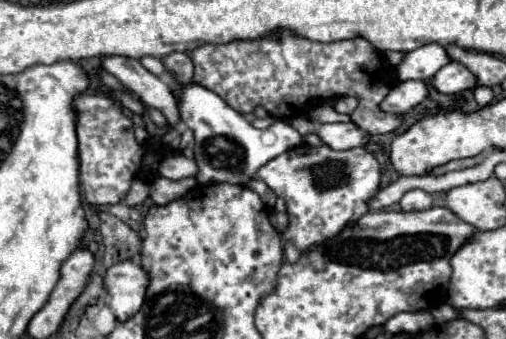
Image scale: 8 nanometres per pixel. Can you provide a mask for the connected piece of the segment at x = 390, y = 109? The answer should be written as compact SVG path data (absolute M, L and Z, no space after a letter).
M401 81L397 83L391 93L381 103L381 109L387 113L407 113L413 107L417 107L421 101L425 101L429 95L429 83L427 81Z

